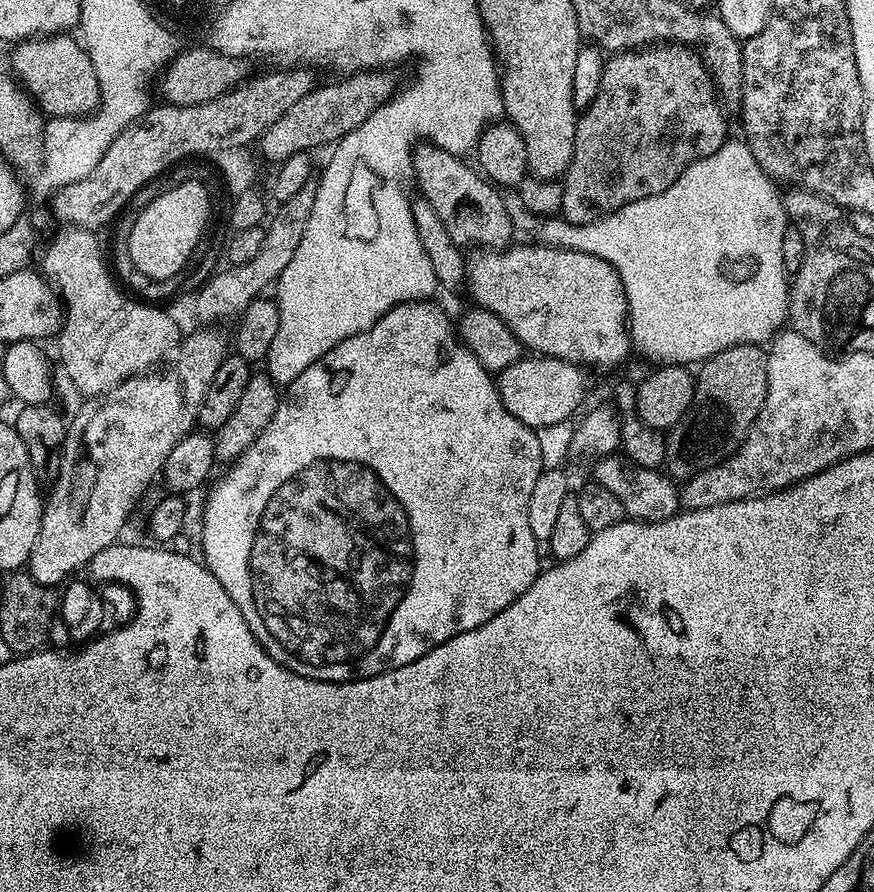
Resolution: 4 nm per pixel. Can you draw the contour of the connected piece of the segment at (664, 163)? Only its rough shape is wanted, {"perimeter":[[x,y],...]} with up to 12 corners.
{"perimeter":[[699,51],[605,59],[560,212],[595,225],[729,139]]}

